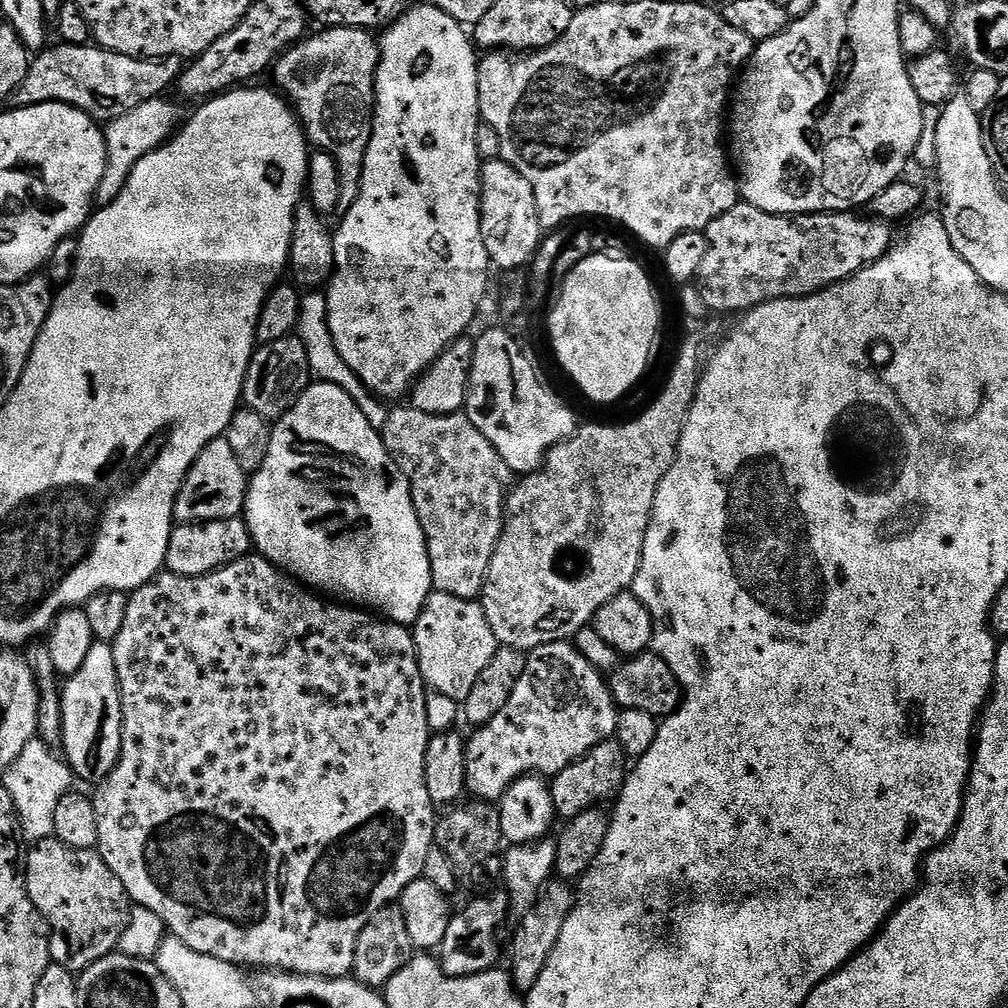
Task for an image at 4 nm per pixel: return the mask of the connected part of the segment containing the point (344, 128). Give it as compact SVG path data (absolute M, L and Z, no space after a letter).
M328 28L320 30L317 36L312 35L305 35L280 55L274 65L275 87L303 124L309 145L335 158L340 175L340 208L346 210L360 197L362 170L376 110L380 46L377 37L362 28Z

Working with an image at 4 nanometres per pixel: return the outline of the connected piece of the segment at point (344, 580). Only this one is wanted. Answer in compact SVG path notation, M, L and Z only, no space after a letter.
M309 383L308 389L297 398L295 406L272 424L270 450L266 454L266 462L262 462L259 470L251 473L242 519L248 524L255 551L271 564L276 565L280 571L288 573L299 583L325 597L335 598L348 606L359 606L361 609L383 614L395 624L405 626L415 624L418 614L422 614L424 603L434 591L428 557L428 540L424 536L422 526L418 522L418 514L412 505L410 482L386 450L383 435L370 426L366 415L362 414L362 410L355 404L350 394L337 385Z

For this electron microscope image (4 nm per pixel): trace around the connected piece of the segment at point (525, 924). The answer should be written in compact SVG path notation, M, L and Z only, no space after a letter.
M553 878L548 880L540 887L538 898L534 906L519 921L520 929L516 932L516 937L511 937L510 948L512 944L512 968L510 975L512 984L516 991L521 994L527 994L542 978L542 970L546 962L550 962L550 954L554 954L554 946L558 946L558 937L562 934L562 926L566 918L570 918L572 907L576 904L574 888L569 881L563 878Z

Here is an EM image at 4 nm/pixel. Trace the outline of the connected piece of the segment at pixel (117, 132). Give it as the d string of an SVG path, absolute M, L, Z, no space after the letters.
M157 98L150 102L142 102L142 106L130 110L130 114L122 114L122 118L107 121L104 128L104 141L106 142L108 165L106 174L102 174L102 182L98 182L95 203L103 206L114 202L114 198L118 198L126 178L130 178L134 166L138 166L138 162L142 162L142 158L146 154L150 154L161 144L167 144L177 131L181 120L182 116L176 113L175 106L168 101L168 98Z

